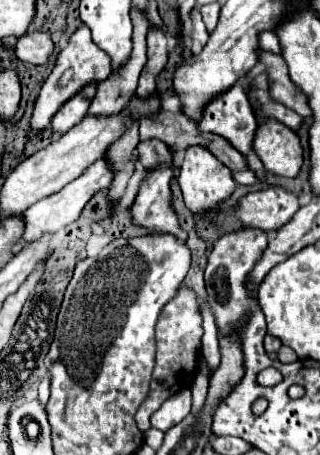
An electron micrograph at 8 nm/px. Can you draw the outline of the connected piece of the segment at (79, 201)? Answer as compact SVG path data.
M99 158L95 164L91 164L79 178L75 178L73 182L69 182L65 188L61 188L59 192L39 200L37 204L33 204L29 210L23 212L25 216L25 234L23 234L23 242L29 242L33 238L39 238L43 232L57 232L61 228L65 228L67 224L75 222L81 214L81 210L85 208L85 204L91 200L91 196L103 188L109 188L113 182L113 170L109 166L107 158Z

